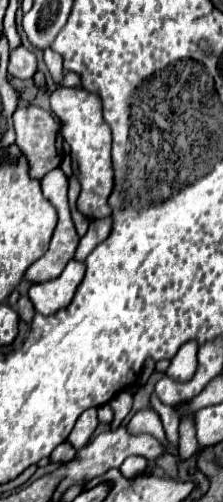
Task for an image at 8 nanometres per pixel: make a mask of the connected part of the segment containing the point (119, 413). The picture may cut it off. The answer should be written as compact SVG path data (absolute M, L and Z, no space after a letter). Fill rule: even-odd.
M125 391L119 393L110 401L110 407L112 407L112 411L114 411L114 421L112 421L114 427L122 423L122 419L131 411L132 404L133 394Z

